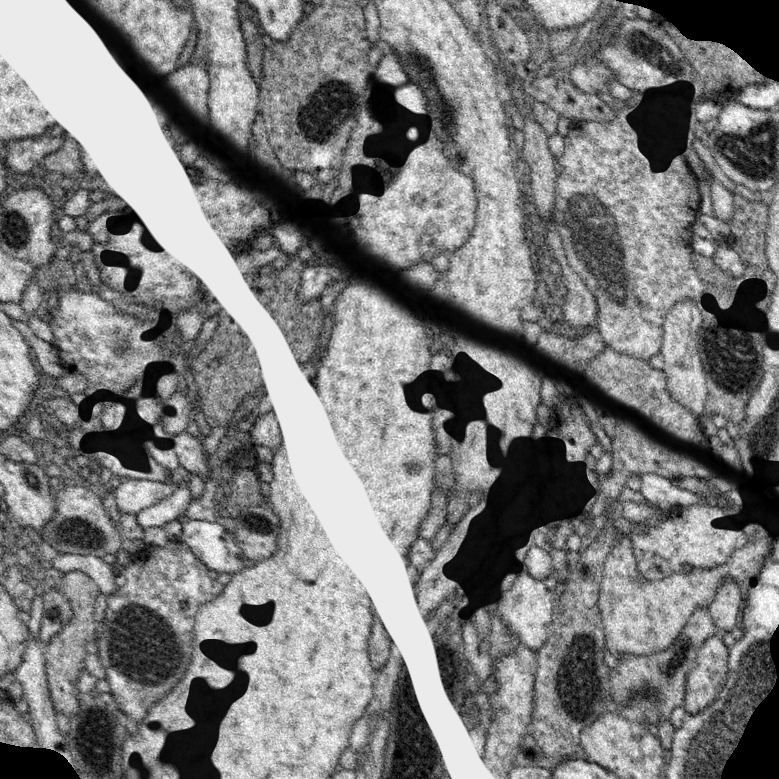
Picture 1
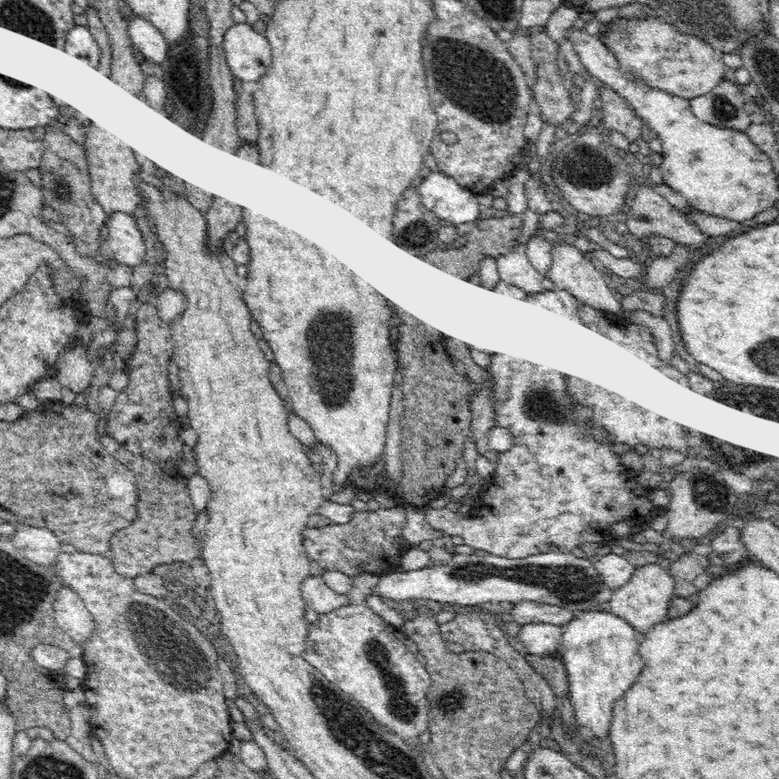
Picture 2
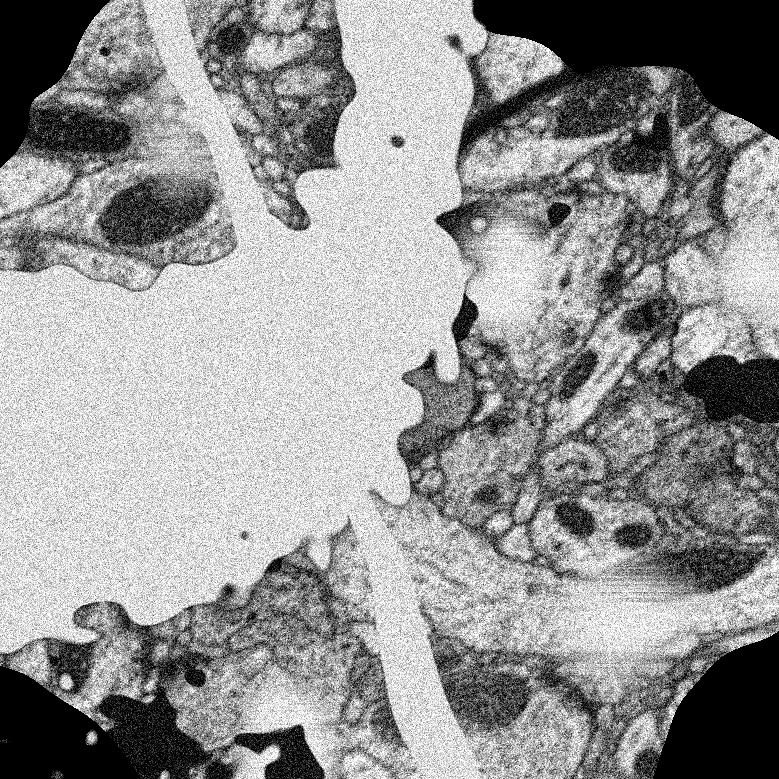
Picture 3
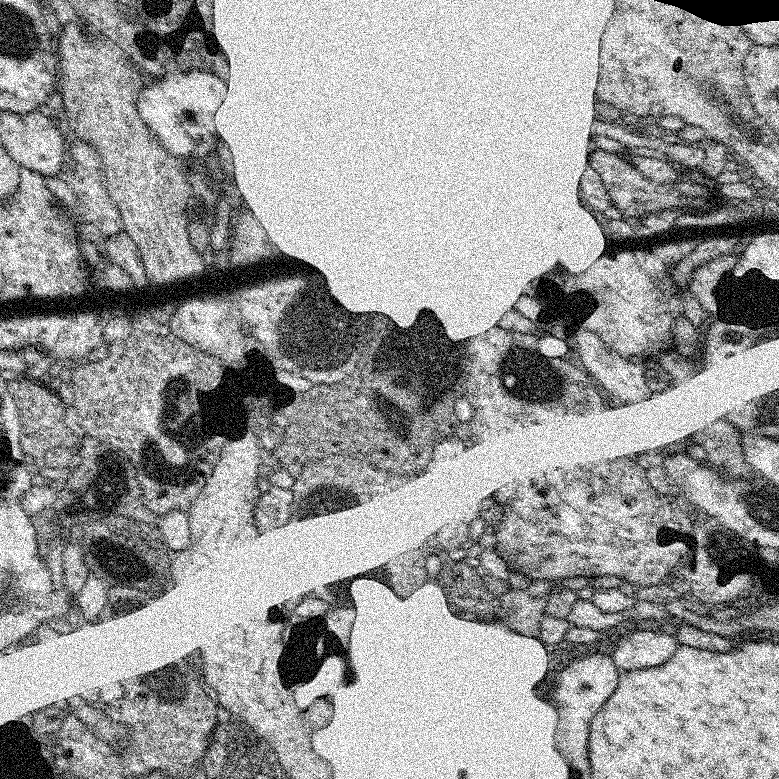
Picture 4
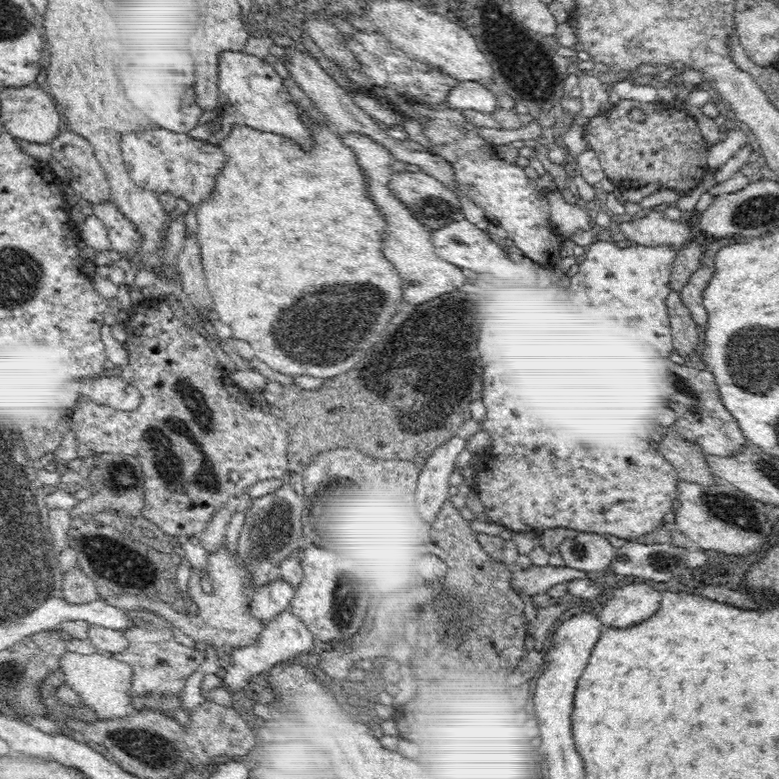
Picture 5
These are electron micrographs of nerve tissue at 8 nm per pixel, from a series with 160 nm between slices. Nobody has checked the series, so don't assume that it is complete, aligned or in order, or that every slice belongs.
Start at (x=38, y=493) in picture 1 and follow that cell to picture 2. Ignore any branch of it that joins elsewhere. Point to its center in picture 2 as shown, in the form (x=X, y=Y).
(x=648, y=214)

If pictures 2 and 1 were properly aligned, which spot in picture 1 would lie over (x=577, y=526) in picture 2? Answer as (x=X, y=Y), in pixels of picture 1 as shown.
(x=205, y=193)

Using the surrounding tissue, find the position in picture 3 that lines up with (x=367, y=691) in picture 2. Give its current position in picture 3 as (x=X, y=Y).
(x=628, y=548)

